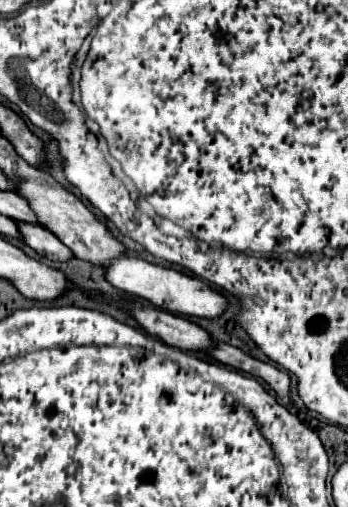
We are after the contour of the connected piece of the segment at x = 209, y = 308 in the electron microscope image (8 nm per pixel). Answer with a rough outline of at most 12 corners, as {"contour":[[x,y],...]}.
{"contour":[[121,257],[117,289],[169,313],[215,319],[227,297],[183,271]]}

